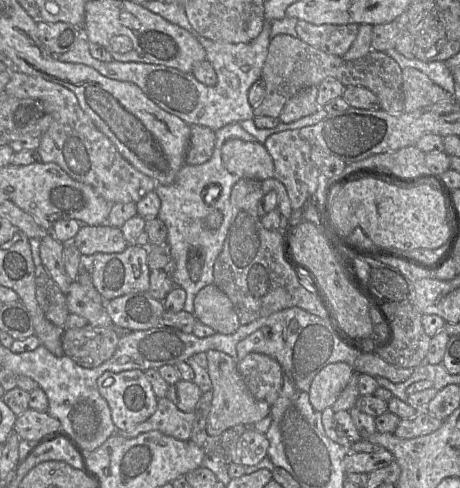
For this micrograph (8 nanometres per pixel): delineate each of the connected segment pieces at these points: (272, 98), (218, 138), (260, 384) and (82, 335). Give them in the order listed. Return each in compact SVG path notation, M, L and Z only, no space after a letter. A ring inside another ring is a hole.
M279 34L270 39L268 54L262 76L266 85L265 95L259 105L253 108L255 117L279 117L285 103L300 91L318 86L325 78L335 78L344 86L363 86L377 95L381 109L399 114L404 112L403 69L384 51L371 49L355 60L328 54L302 41L299 37Z
M320 107L315 113L300 118L291 123L284 123L280 121L280 123L274 128L258 128L256 127L254 120L242 120L241 122L233 122L229 123L222 128L215 131L215 145L213 149L213 153L211 157L204 163L198 165L188 165L184 164L179 172L176 175L174 182L170 185L156 185L155 192L157 196L160 198L161 206L158 214L159 219L165 224L167 228L167 243L170 247L171 252L171 265L168 269L174 286L181 287L186 291L186 299L184 304L184 310L193 314L194 312L194 299L197 293L205 286L214 283L214 264L216 258L220 254L223 248L223 244L225 242L229 227L231 225L232 220L232 207L230 203L230 195L233 186L239 181L239 177L230 173L222 162L222 146L229 139L241 139L248 142L259 142L264 144L266 139L277 132L285 131L285 130L300 130L305 126L311 126L317 124L321 120L323 120L328 115L328 112L324 107ZM209 190L217 190L218 193L214 196L211 196ZM213 211L219 211L223 215L223 221L220 227L216 230L211 230L206 228L206 217L212 213ZM194 250L198 251L200 255L201 262L201 275L198 280L194 281L190 277L190 260L192 263L196 260L194 258Z
M257 352L237 361L238 371L251 395L270 406L277 400L283 383L281 365L274 358Z
M87 323L82 328L65 328L64 354L84 368L95 368L110 359L117 349L120 334L111 327Z

